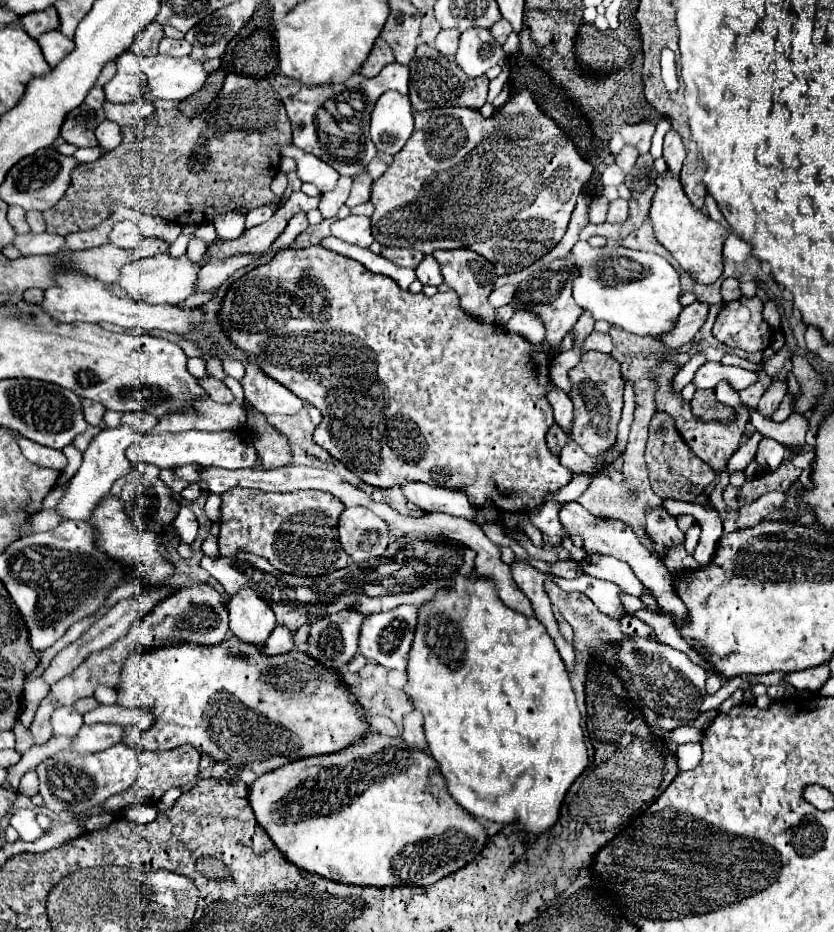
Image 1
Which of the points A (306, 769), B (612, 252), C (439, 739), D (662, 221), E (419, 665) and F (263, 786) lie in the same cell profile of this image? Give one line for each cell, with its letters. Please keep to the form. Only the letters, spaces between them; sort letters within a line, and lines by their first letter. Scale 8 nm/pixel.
A F
B
C E
D

